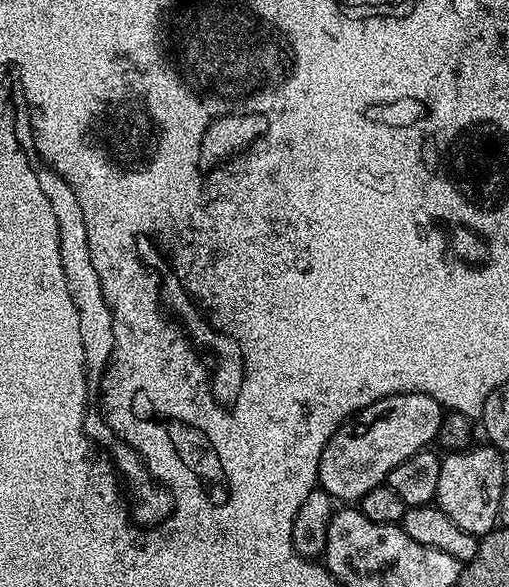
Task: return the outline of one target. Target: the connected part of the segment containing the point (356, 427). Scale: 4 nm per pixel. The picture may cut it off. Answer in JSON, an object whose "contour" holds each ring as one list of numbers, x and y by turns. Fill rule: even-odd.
{"contour":[[399,393,386,399,378,399,367,405,358,413,353,413,344,424,340,425,334,435,326,443,320,456,319,488,340,503,356,503,366,491,374,491,374,487,387,482,390,471,402,463,402,459,410,459,410,455,421,453,437,440,440,424,443,421,442,406,430,395,421,393]]}

